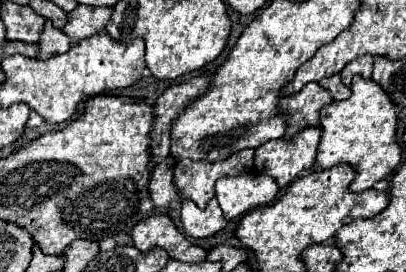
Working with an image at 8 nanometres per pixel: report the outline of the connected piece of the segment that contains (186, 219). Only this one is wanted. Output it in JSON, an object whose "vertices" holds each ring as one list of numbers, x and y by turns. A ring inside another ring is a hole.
{"vertices":[[211,199,205,209,197,209,193,201,185,201,181,207,181,225,183,225,185,235,201,239,201,237,211,237,217,231,221,231,227,225,227,221,215,199]]}

